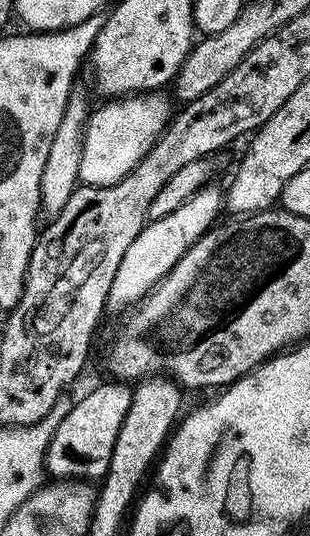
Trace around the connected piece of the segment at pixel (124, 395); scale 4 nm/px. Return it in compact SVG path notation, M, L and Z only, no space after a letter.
M110 380L106 386L96 386L85 398L74 401L68 414L56 426L48 446L46 470L56 480L96 480L108 473L114 444L120 435L126 414L132 404L132 390L127 385Z

